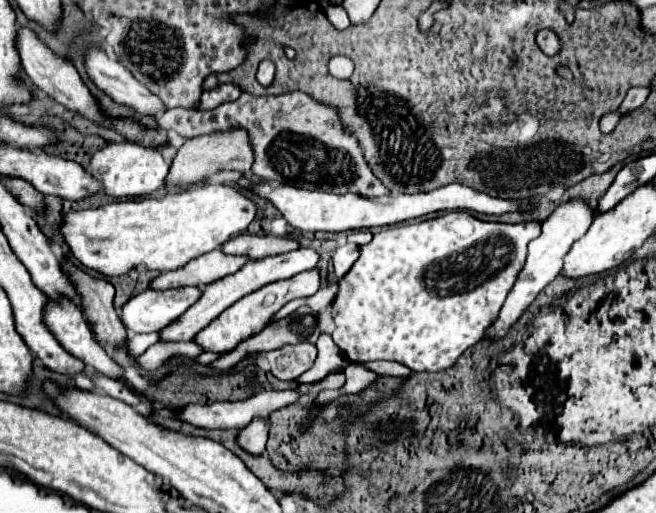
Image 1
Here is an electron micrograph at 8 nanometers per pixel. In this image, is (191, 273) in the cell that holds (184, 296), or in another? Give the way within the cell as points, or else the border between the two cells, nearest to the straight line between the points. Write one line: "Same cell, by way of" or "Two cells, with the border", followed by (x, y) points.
Two cells, with the border (148, 290), (164, 291), (167, 289), (176, 289), (179, 287), (186, 286), (202, 287)

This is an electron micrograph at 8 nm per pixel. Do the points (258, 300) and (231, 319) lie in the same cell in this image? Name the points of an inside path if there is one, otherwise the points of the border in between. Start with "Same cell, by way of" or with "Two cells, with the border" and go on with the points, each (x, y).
Same cell, by way of (231, 316)

